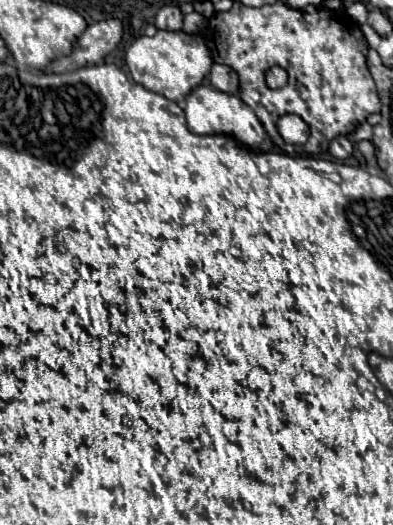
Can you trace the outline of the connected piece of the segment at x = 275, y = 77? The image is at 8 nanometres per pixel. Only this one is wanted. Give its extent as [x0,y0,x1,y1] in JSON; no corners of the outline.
[267,66,287,88]

